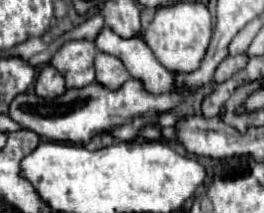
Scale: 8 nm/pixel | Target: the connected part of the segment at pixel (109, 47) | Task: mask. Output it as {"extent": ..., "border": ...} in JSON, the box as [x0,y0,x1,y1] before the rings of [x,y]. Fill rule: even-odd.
{"extent":[95,27,177,93],"border":[[[105,27],[99,37],[95,39],[95,45],[99,51],[115,55],[123,59],[125,67],[129,69],[133,79],[139,79],[145,83],[147,91],[151,93],[163,93],[177,89],[173,81],[173,73],[167,71],[151,53],[151,49],[145,45],[143,39],[123,39],[115,35],[109,27]]]}

